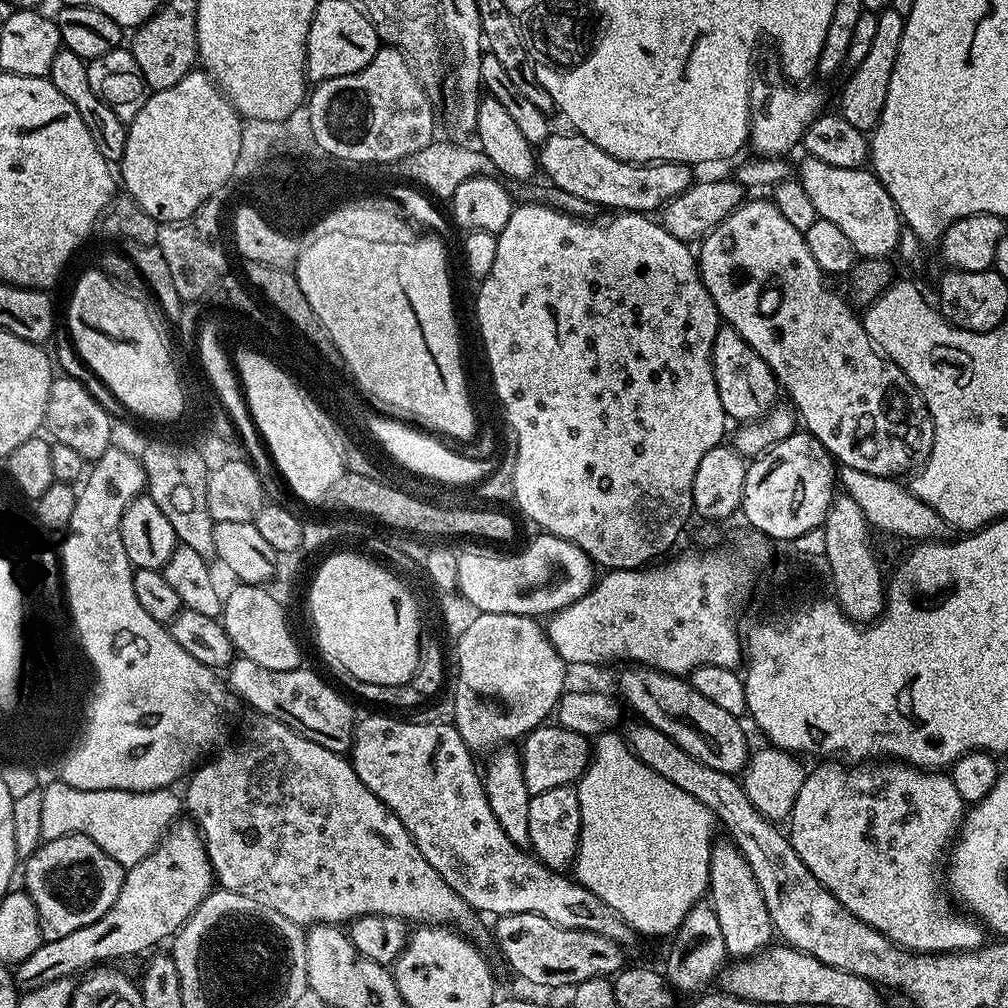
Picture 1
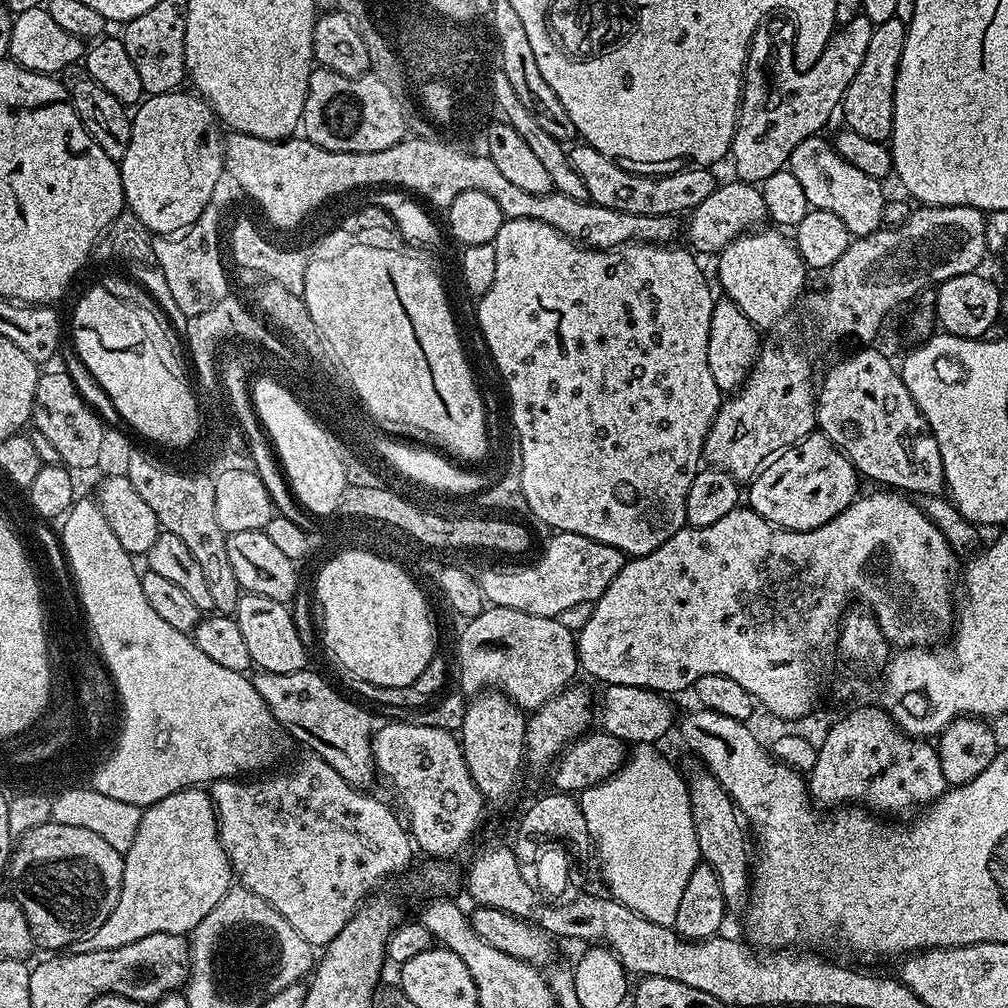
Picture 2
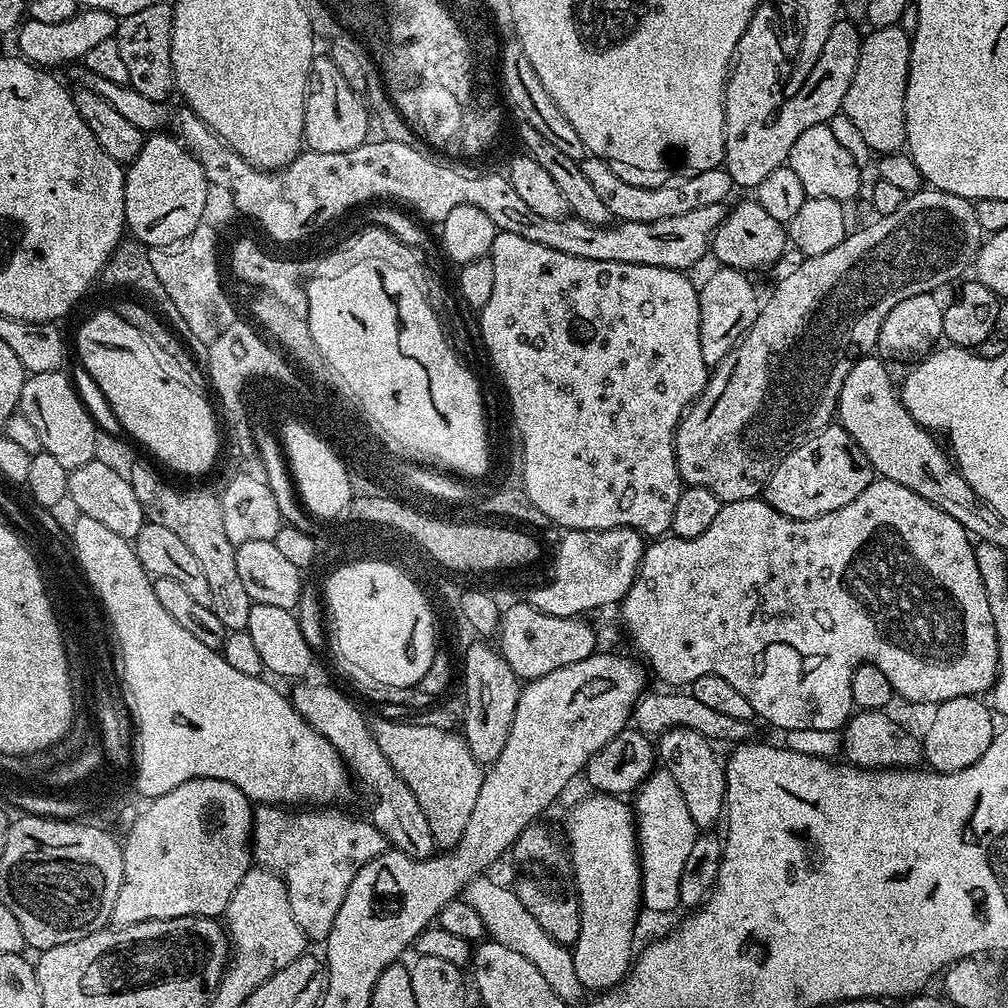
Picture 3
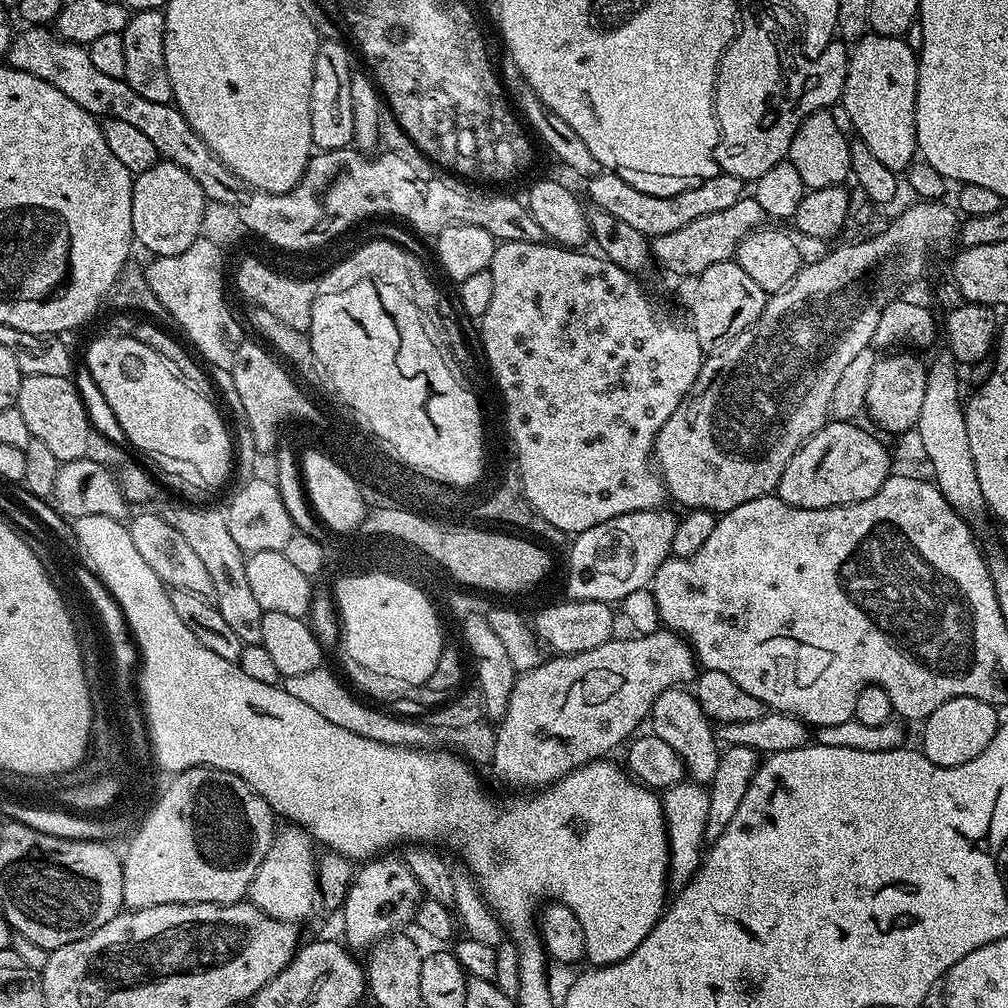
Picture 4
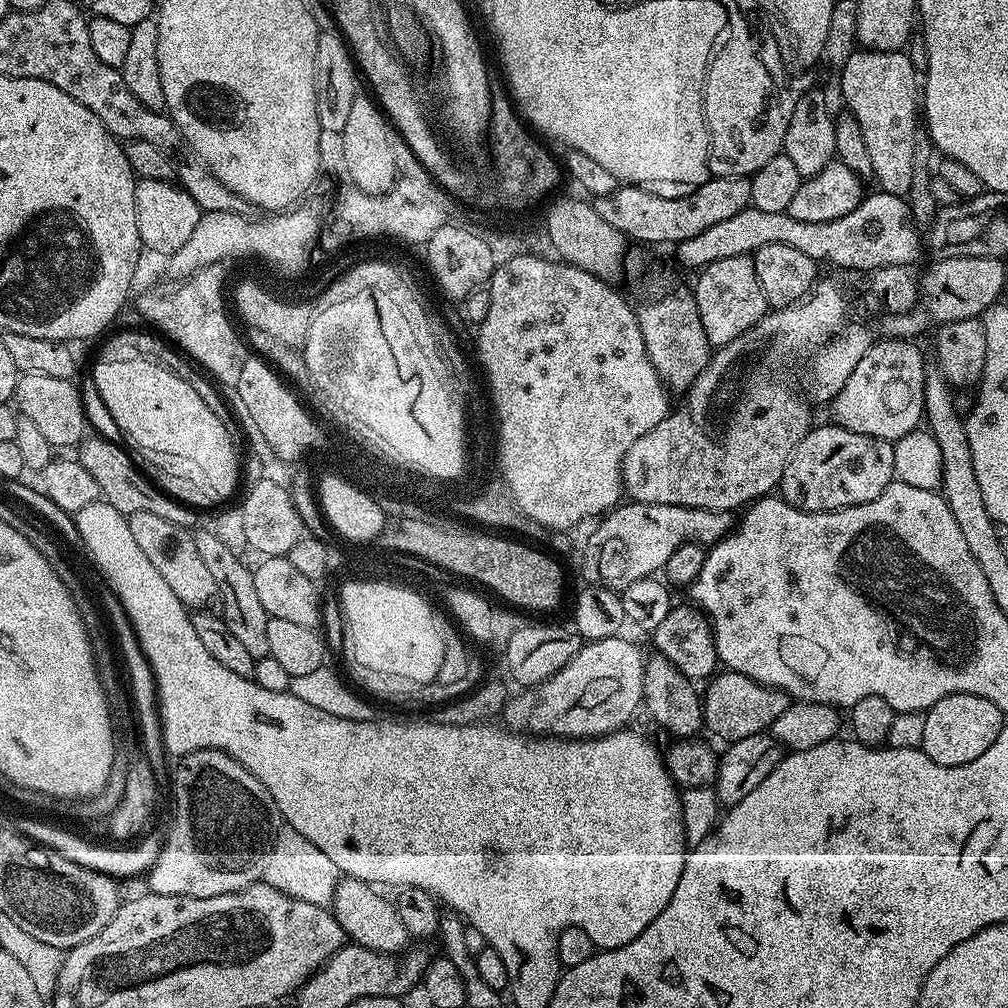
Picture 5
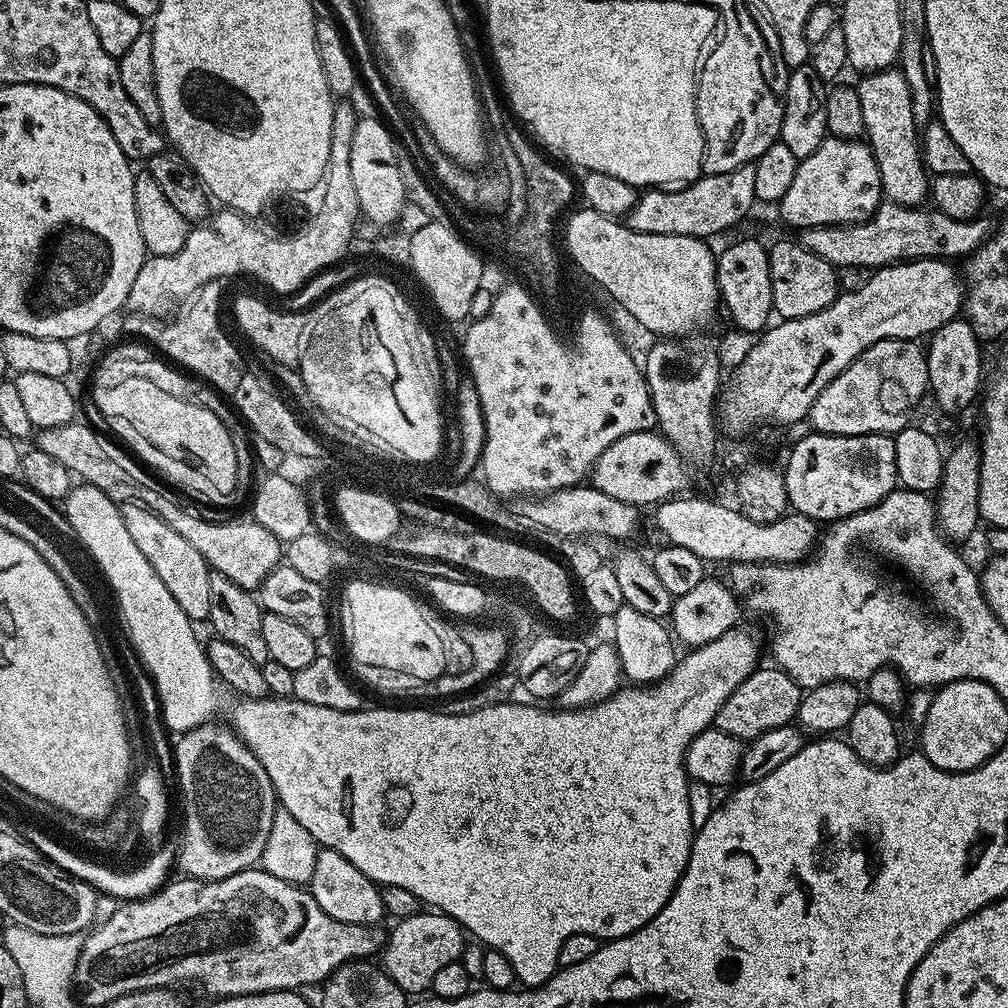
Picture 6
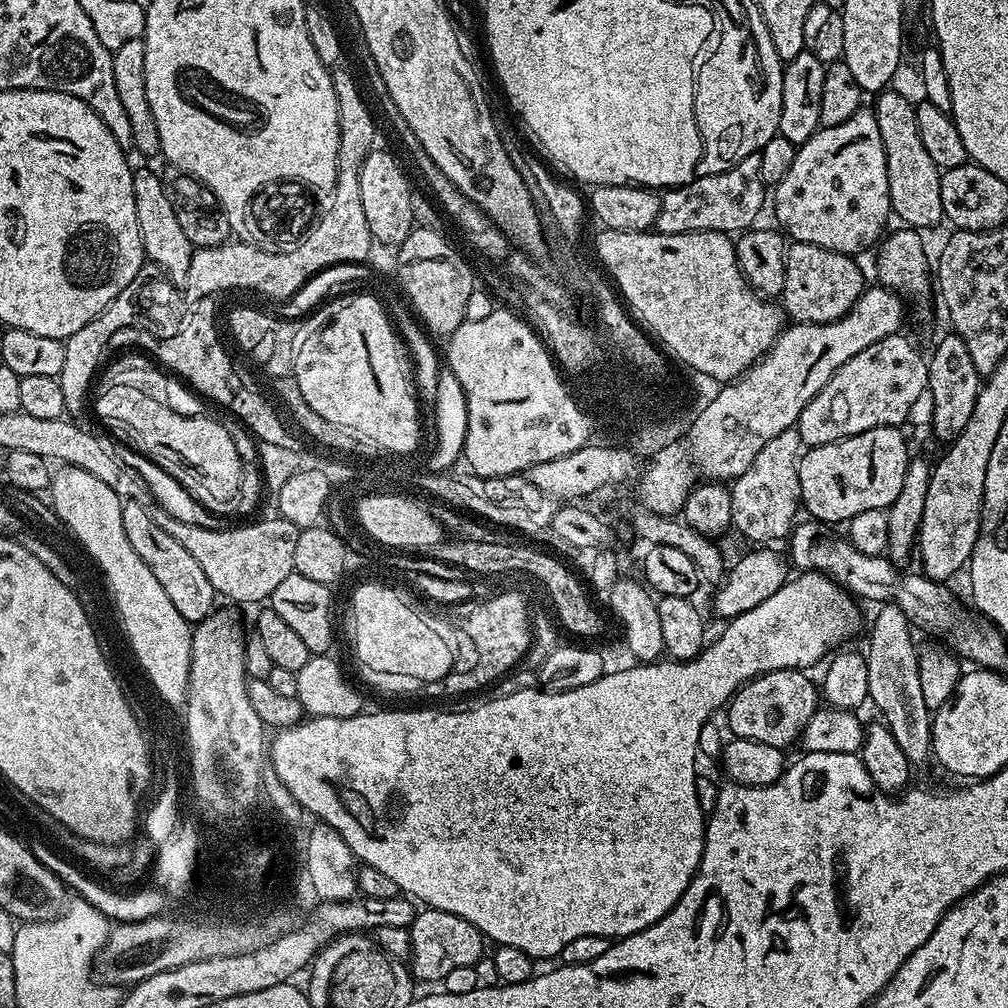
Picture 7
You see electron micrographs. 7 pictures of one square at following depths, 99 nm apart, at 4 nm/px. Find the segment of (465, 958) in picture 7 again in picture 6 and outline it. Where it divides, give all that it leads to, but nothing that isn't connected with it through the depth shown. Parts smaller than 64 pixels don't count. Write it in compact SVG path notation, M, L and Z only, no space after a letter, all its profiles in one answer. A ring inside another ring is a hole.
M435 910L415 912L413 916L407 916L405 920L399 921L395 926L397 928L393 932L387 933L386 943L382 949L382 957L384 956L383 971L388 973L389 978L405 994L413 994L412 992L420 992L416 994L427 993L432 987L434 978L438 975L438 970L442 970L442 966L450 966L461 959L466 943L466 933L457 920L451 920L443 912Z

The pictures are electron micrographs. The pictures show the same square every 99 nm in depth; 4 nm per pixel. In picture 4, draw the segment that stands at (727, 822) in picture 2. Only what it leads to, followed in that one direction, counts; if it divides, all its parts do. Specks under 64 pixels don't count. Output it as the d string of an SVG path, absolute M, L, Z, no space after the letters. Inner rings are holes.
M677 686L658 694L658 698L652 704L651 724L651 735L662 738L662 742L666 742L666 746L674 749L674 754L678 754L678 758L682 758L685 773L697 785L707 786L712 783L714 772L718 770L722 748L718 743L713 721L708 719L702 706L698 706L695 695L691 691Z

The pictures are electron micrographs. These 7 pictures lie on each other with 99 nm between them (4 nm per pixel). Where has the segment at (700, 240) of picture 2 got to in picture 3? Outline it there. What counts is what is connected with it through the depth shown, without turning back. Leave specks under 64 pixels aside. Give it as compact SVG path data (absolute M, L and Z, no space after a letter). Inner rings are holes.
M748 198L741 204L731 205L728 208L728 217L718 226L718 230L712 235L711 255L716 255L716 264L726 268L738 268L741 270L753 270L752 268L768 268L771 264L776 264L784 256L784 251L789 251L790 241L785 225L778 222L778 218L774 218L770 214L766 214L766 210L762 210L762 206L756 199Z

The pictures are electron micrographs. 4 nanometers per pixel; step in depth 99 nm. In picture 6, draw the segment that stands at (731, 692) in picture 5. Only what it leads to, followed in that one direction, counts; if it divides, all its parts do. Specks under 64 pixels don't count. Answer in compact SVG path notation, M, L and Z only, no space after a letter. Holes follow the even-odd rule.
M775 666L757 667L751 672L722 702L722 710L718 710L714 721L720 731L736 737L741 742L750 742L755 736L766 734L766 730L774 730L783 724L791 724L796 719L796 711L802 699L802 689L790 674Z

